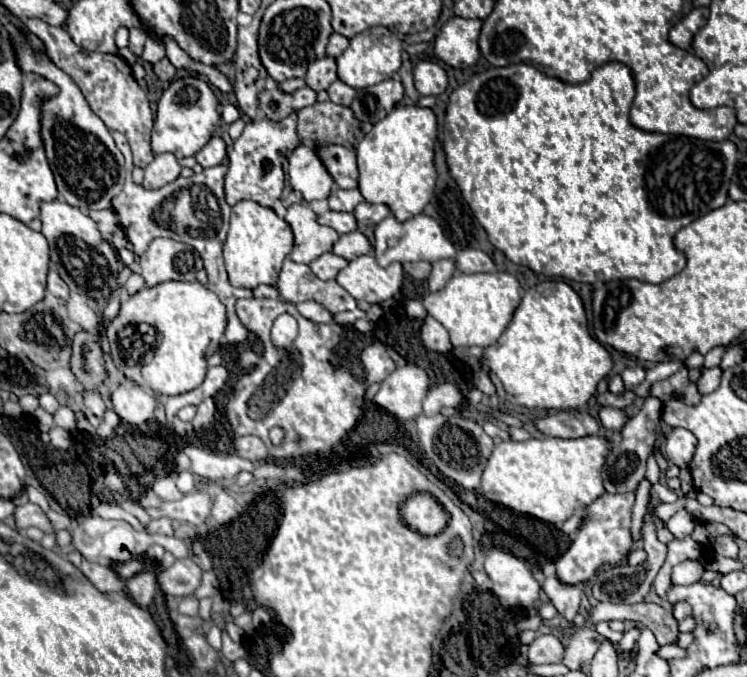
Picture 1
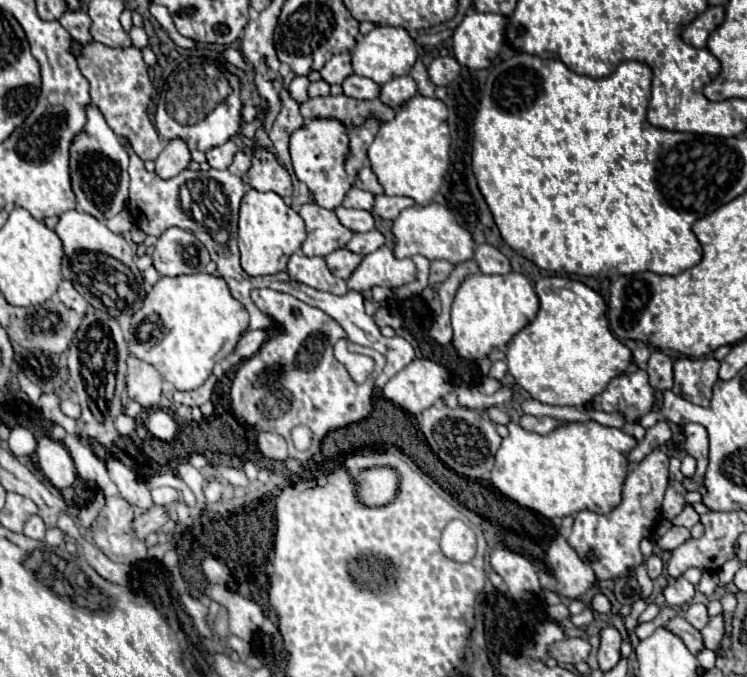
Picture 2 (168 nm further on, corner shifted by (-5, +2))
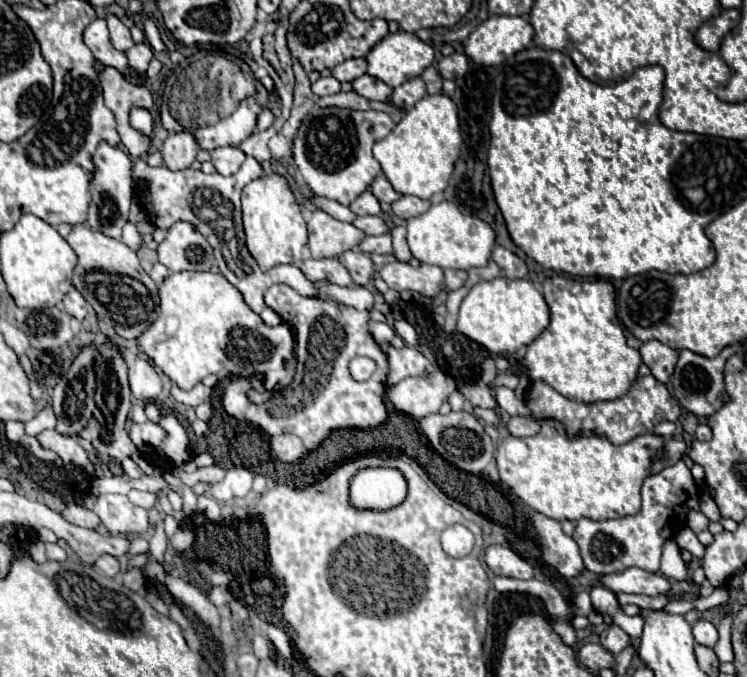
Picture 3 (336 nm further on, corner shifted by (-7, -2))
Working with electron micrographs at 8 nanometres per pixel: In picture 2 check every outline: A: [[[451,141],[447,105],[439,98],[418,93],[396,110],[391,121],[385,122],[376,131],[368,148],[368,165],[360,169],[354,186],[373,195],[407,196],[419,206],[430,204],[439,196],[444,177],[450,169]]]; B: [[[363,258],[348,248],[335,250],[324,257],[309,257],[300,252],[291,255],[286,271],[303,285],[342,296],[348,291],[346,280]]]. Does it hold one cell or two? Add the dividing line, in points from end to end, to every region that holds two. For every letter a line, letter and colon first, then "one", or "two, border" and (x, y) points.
A: two, border (369, 165), (377, 179), (384, 192)
B: two, border (324, 256), (327, 267), (345, 281)

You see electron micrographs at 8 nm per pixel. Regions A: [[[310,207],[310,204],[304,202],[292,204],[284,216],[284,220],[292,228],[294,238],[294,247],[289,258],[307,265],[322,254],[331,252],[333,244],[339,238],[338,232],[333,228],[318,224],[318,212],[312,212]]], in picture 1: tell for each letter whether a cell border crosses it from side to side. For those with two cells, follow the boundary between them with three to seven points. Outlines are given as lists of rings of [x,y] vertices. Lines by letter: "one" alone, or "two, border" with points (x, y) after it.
A: one

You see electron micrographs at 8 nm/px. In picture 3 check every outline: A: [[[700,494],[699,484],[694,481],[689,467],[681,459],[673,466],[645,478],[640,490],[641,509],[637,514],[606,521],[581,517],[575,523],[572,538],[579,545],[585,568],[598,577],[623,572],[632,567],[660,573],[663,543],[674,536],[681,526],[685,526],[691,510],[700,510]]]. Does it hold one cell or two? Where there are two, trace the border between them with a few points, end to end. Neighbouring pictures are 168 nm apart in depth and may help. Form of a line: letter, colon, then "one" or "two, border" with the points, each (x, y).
A: one

